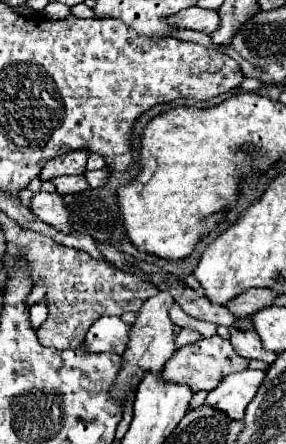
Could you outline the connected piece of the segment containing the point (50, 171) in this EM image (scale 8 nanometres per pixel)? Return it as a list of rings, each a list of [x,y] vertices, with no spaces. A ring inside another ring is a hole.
[[[79,149],[73,153],[65,153],[61,157],[55,157],[53,161],[47,161],[47,165],[41,169],[41,181],[49,181],[61,175],[83,175],[87,157],[89,153]]]

